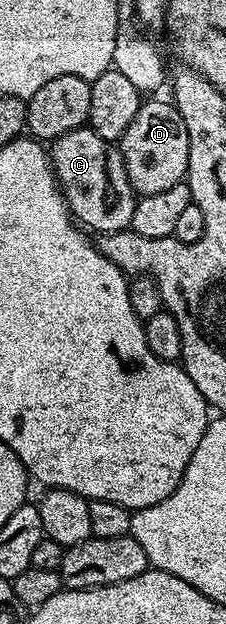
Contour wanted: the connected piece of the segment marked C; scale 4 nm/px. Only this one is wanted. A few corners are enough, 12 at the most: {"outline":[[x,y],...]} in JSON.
{"outline":[[84,125],[50,144],[72,216],[130,228],[137,192],[123,152]]}

